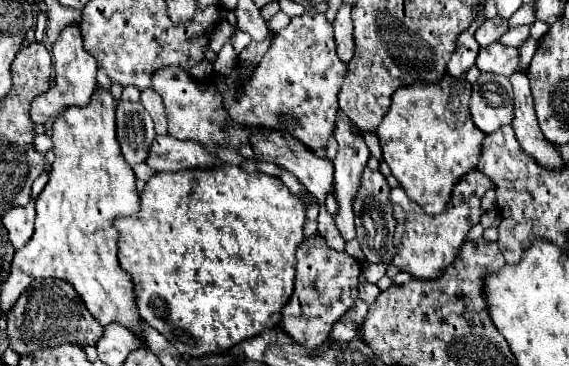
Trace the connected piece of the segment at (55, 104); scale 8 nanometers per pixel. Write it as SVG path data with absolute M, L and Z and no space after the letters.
M68 25L62 31L58 43L52 47L52 57L54 57L54 85L32 101L30 115L34 123L46 123L48 119L58 117L62 111L66 111L72 105L86 107L96 89L98 65L96 65L96 59L84 49L78 25Z

